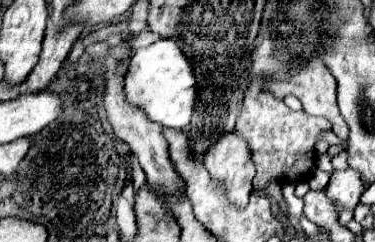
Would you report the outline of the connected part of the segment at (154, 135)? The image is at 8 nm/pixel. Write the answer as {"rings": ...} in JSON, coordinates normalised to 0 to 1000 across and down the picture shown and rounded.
{"rings":[[[333,149],[323,165],[323,182],[291,198],[285,215],[285,240],[280,240],[280,405],[275,405],[275,438],[280,438],[280,463],[285,463],[285,496],[301,529],[301,554],[323,579],[333,579],[355,636],[371,653],[371,678],[381,686],[387,719],[397,727],[397,769],[413,785],[424,785],[440,818],[456,818],[467,810],[467,793],[477,793],[477,777],[488,769],[488,752],[477,744],[456,661],[451,661],[451,620],[445,620],[445,579],[435,570],[435,545],[429,545],[429,521],[424,512],[408,512],[392,496],[392,479],[381,479],[376,455],[365,446],[349,446],[339,438],[333,421],[333,380],[328,380],[328,314],[344,281],[344,231],[349,231],[349,207],[333,174]]]}

